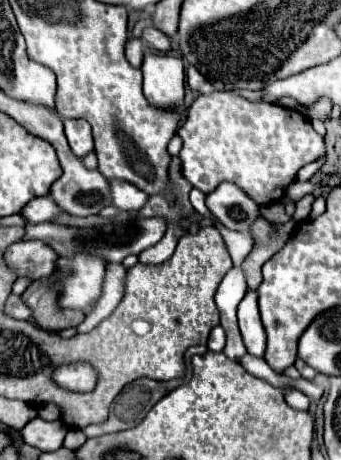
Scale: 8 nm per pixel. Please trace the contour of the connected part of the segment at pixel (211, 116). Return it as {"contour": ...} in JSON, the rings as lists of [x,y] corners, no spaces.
{"contour":[[[213,92],[199,96],[191,104],[187,120],[179,128],[179,136],[183,138],[183,150],[179,154],[183,160],[183,174],[195,188],[209,194],[221,182],[229,180],[241,186],[259,206],[281,200],[285,196],[285,186],[295,182],[299,168],[325,156],[325,140],[313,130],[305,116],[269,102],[249,102],[235,92]]]}

